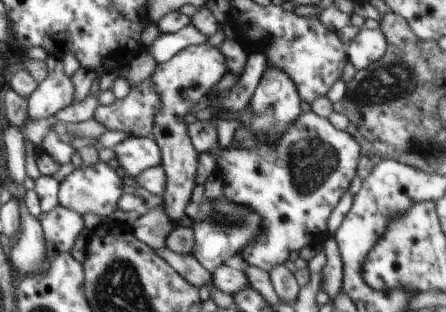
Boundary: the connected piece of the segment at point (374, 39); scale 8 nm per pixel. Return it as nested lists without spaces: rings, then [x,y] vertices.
[[[363,27],[346,45],[348,63],[351,63],[355,70],[364,71],[383,58],[386,48],[387,41],[380,29]]]

